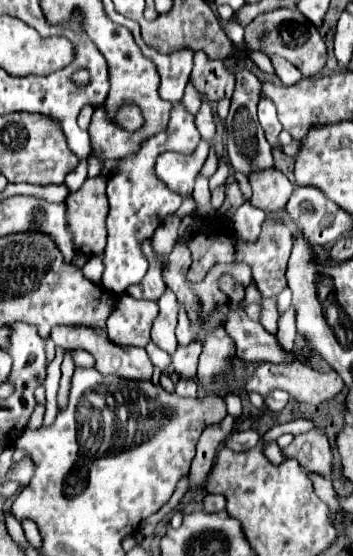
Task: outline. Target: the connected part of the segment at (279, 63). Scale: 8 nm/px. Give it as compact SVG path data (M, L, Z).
M271 56L271 62L273 62L275 70L277 70L277 76L281 78L281 82L283 82L285 86L297 84L297 82L303 78L301 72L299 72L293 64L289 64L285 58L281 58L281 56Z

